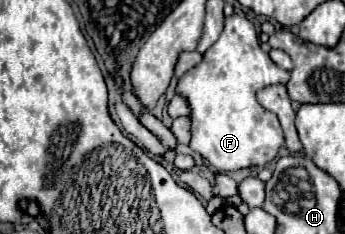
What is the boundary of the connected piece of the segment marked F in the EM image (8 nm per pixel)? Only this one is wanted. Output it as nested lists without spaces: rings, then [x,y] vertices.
[[[225,16],[219,40],[203,54],[199,64],[177,80],[177,94],[189,104],[189,146],[217,172],[265,166],[275,160],[283,144],[283,130],[279,118],[273,112],[267,112],[255,94],[271,84],[285,84],[287,78],[289,72],[275,66],[269,54],[261,50],[255,26],[245,16]]]

